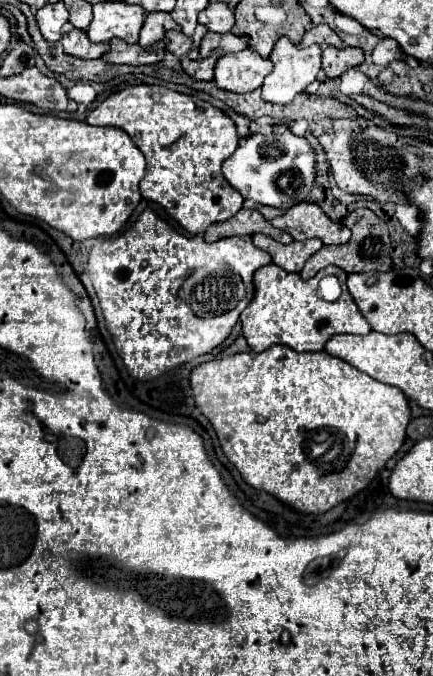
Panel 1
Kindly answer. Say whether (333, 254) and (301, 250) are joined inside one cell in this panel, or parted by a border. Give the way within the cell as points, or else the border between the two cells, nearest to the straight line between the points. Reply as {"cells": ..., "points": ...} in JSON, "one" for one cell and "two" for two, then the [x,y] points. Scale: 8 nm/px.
{"cells":"two","points":[[299,273],[303,270],[309,257],[319,251],[324,244]]}

